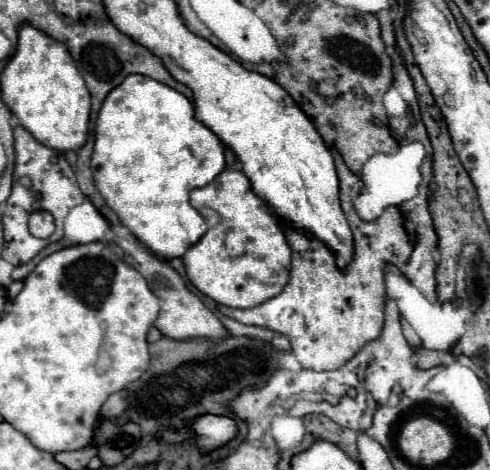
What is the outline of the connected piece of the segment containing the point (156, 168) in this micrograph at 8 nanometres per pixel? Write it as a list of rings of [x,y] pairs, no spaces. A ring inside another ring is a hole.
[[[129,75],[119,87],[115,87],[103,101],[103,107],[99,111],[99,117],[97,117],[97,127],[94,128],[95,141],[93,148],[93,155],[91,155],[91,169],[93,169],[93,177],[95,177],[95,185],[97,189],[101,191],[103,199],[107,201],[107,205],[117,213],[117,217],[121,219],[121,223],[141,241],[145,243],[153,253],[159,253],[159,255],[165,255],[165,259],[173,259],[173,257],[183,257],[185,251],[195,245],[199,241],[199,237],[207,231],[207,225],[203,221],[203,217],[189,205],[189,191],[195,189],[195,187],[205,187],[207,183],[211,183],[223,169],[226,167],[225,155],[223,155],[223,143],[219,141],[219,137],[207,129],[203,123],[195,121],[193,119],[193,103],[179,91],[151,79],[151,77],[145,77],[145,75]]]

